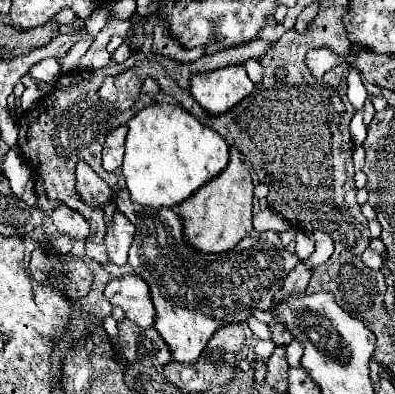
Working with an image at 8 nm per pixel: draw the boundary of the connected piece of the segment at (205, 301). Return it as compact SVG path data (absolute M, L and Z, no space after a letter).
M118 190L116 194L116 208L136 226L136 236L128 252L128 264L132 270L146 280L150 286L150 296L156 308L156 324L154 328L164 338L164 342L170 346L172 360L192 364L198 360L200 352L212 338L212 334L228 324L244 322L248 316L252 316L254 310L268 310L274 294L282 288L284 278L288 272L300 262L294 252L288 252L278 232L258 232L252 230L234 250L226 254L198 254L194 248L186 248L184 236L182 236L182 220L174 210L150 210L146 206L138 206L130 200L128 190Z

